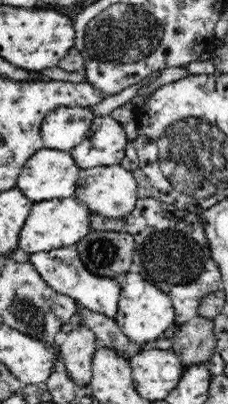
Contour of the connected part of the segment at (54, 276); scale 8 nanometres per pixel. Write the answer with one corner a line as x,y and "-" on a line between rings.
76,245
52,251
30,255
30,265
39,275
59,293
76,299
79,303
94,312
99,312
111,319
117,315
120,298
120,285
117,280
107,276
93,276
80,260

